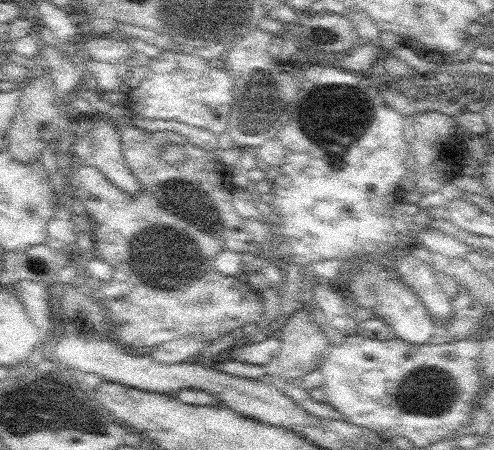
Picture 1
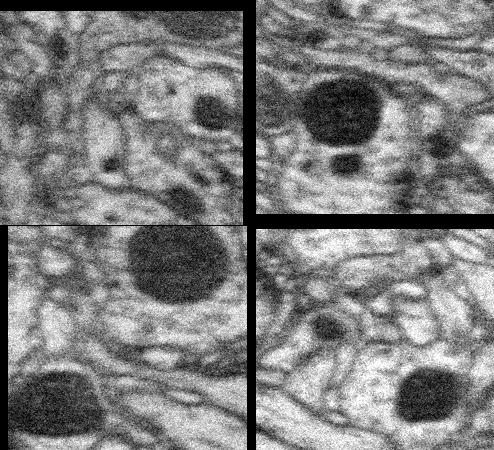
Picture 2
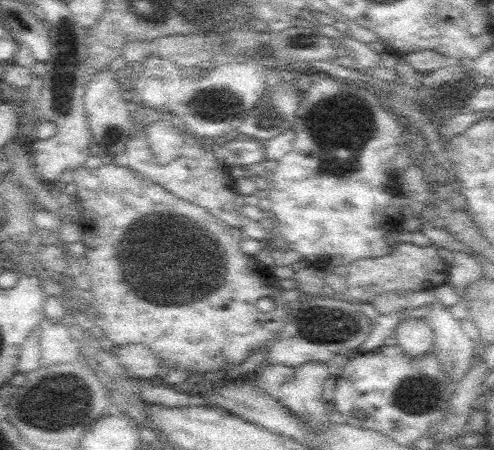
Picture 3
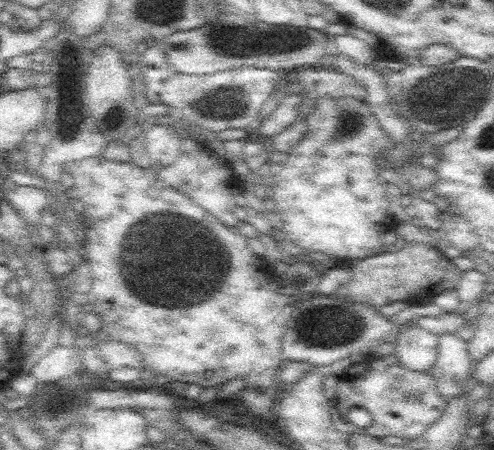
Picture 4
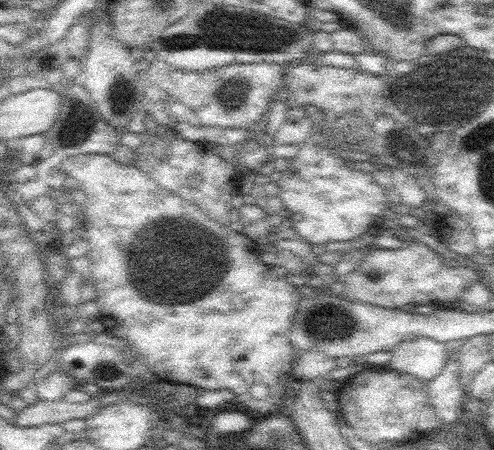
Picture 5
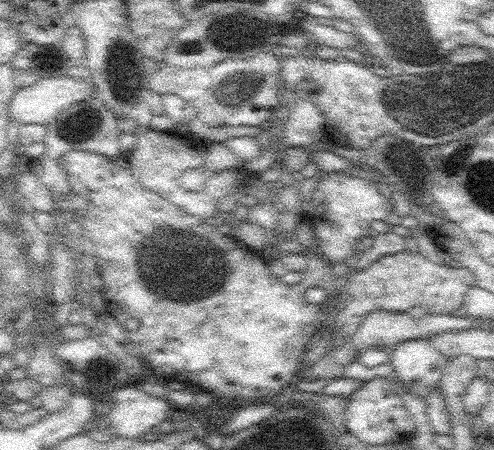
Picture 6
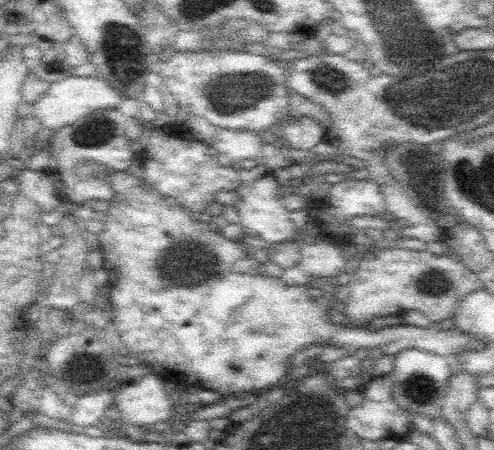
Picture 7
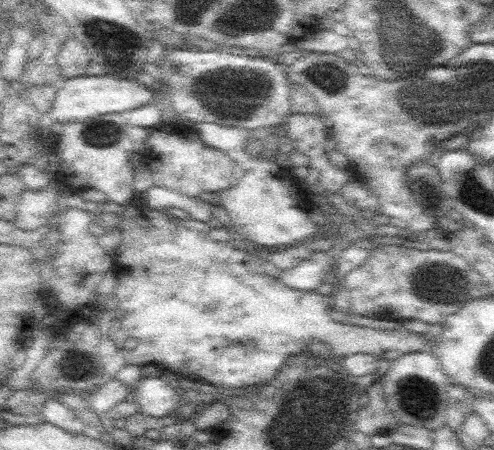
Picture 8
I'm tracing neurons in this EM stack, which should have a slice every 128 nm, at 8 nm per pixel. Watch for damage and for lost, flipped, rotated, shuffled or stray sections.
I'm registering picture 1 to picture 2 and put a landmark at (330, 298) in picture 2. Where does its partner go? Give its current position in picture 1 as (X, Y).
(327, 298)

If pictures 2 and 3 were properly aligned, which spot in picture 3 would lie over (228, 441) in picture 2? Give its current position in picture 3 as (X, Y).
(220, 442)

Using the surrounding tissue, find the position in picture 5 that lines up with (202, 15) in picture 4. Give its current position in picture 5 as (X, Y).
(197, 7)

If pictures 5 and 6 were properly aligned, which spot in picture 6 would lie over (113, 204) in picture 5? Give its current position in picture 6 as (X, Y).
(105, 200)

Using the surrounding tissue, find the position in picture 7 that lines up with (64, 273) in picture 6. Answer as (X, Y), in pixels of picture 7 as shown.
(66, 276)

